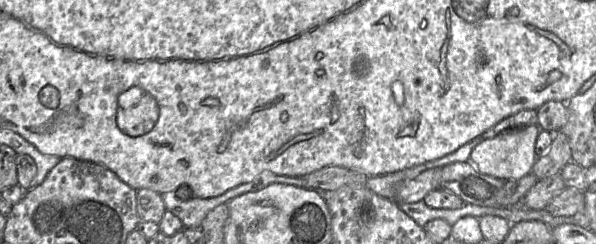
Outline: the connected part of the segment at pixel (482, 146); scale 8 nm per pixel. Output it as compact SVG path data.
M538 125L507 130L494 138L484 139L471 152L469 161L482 174L501 180L516 180L531 172L537 160L535 143L541 131Z

